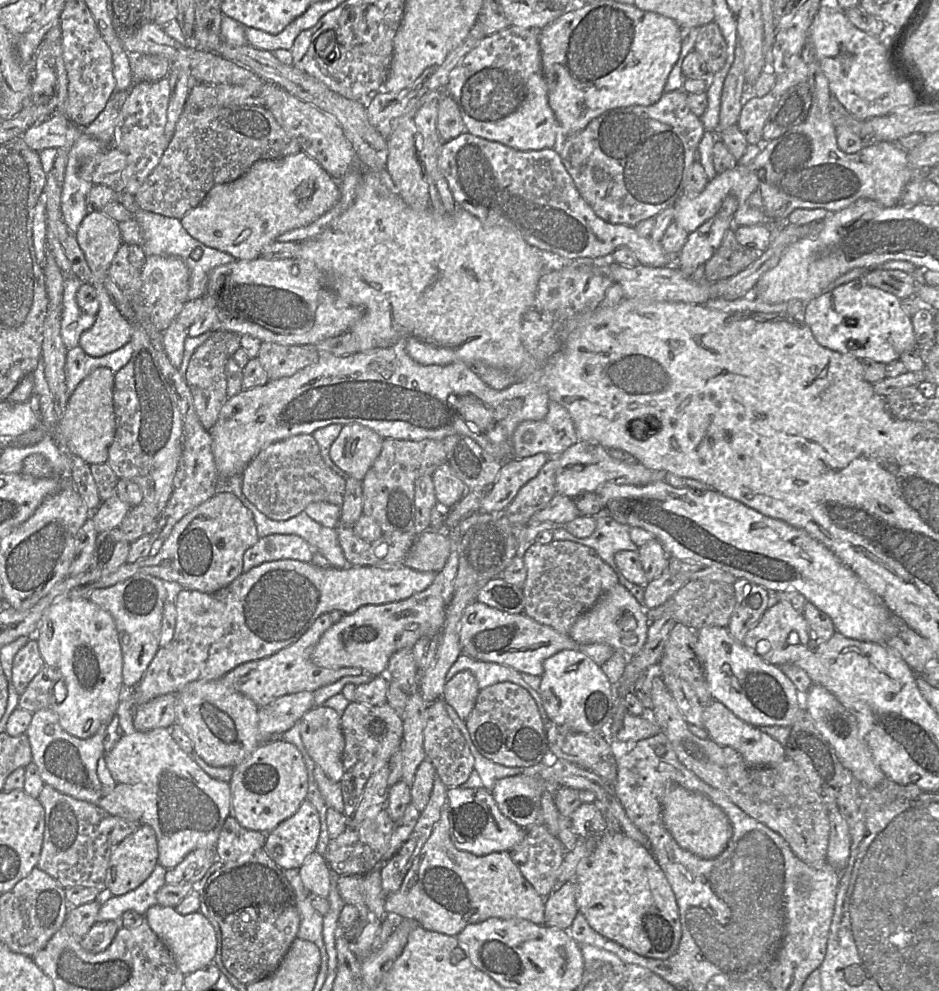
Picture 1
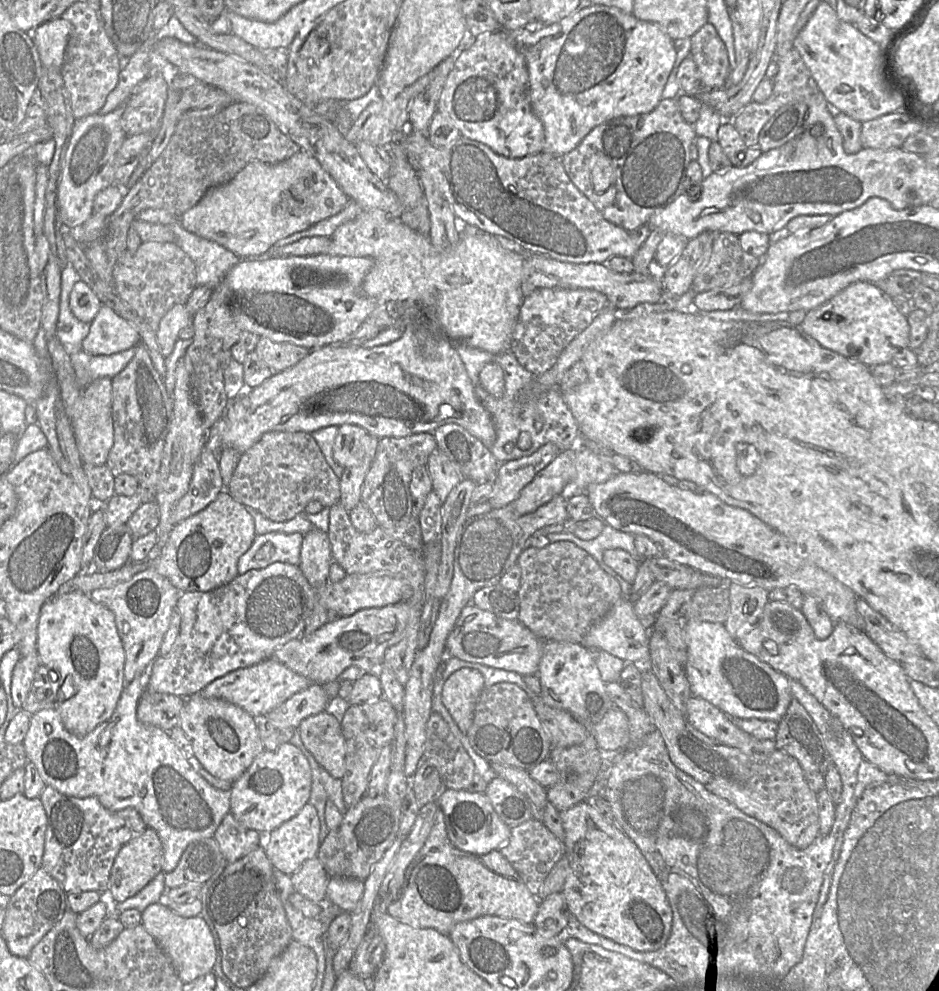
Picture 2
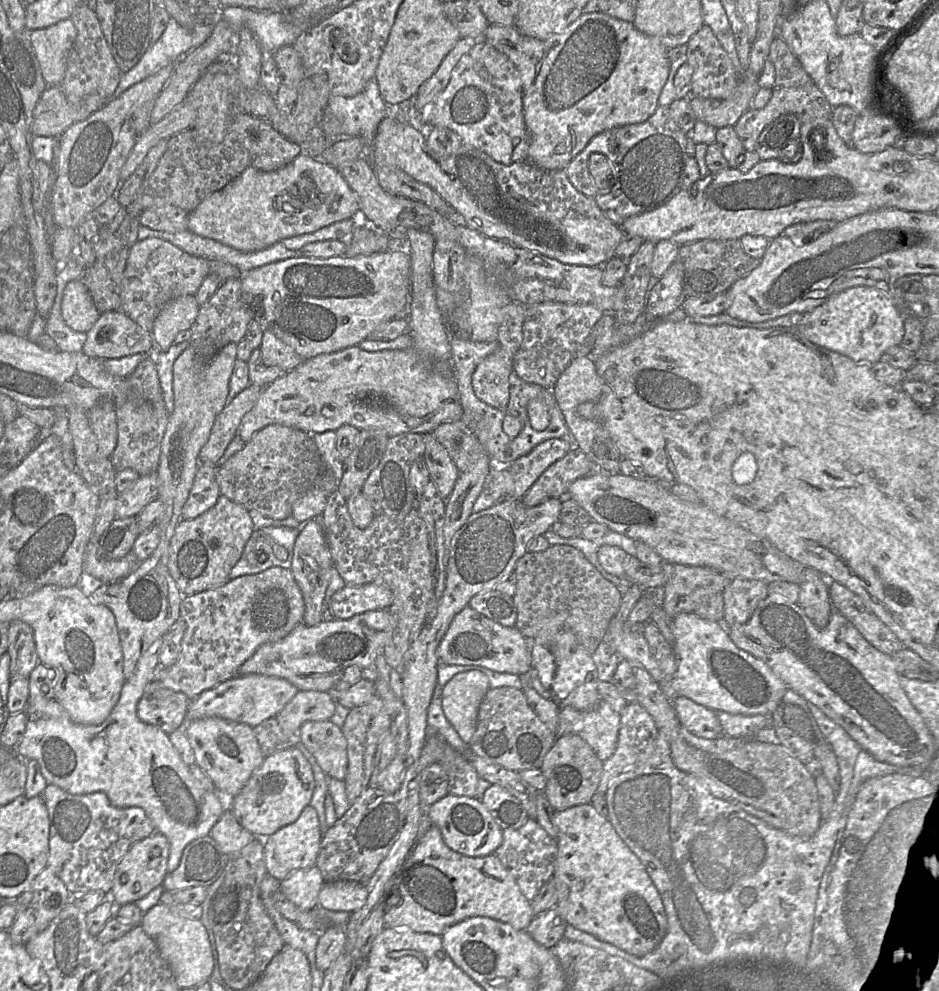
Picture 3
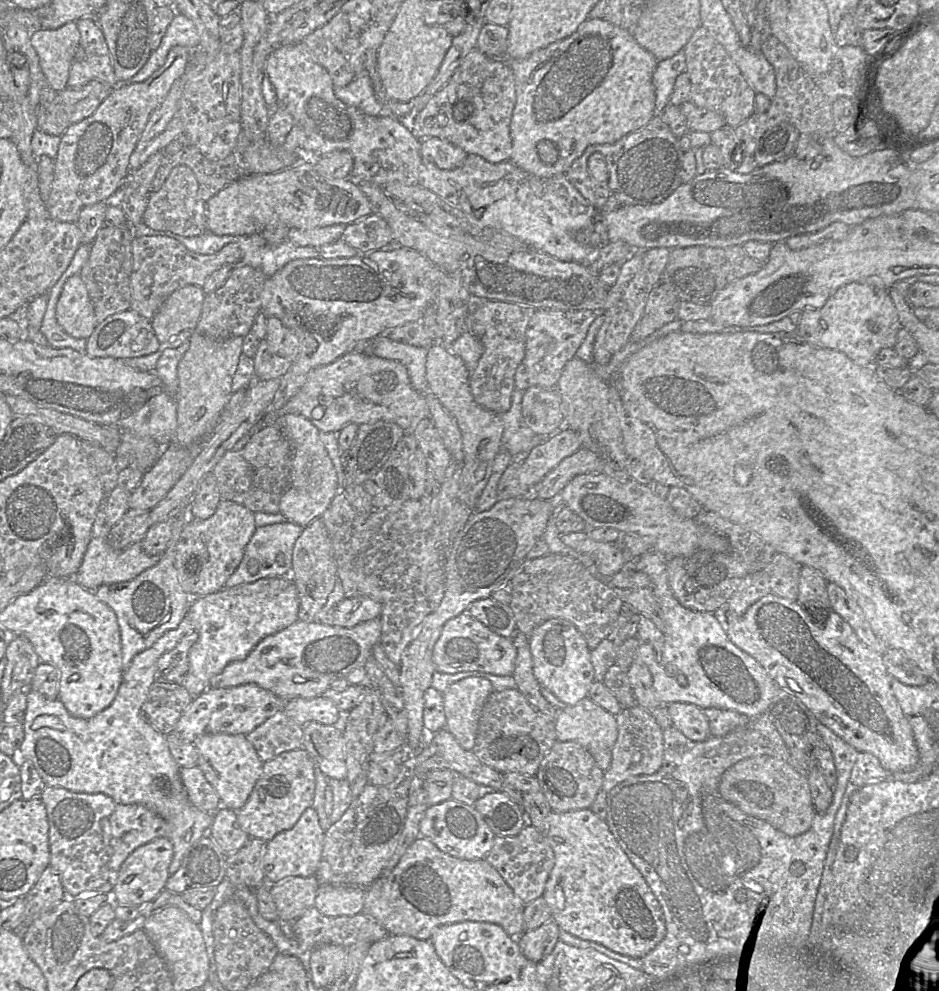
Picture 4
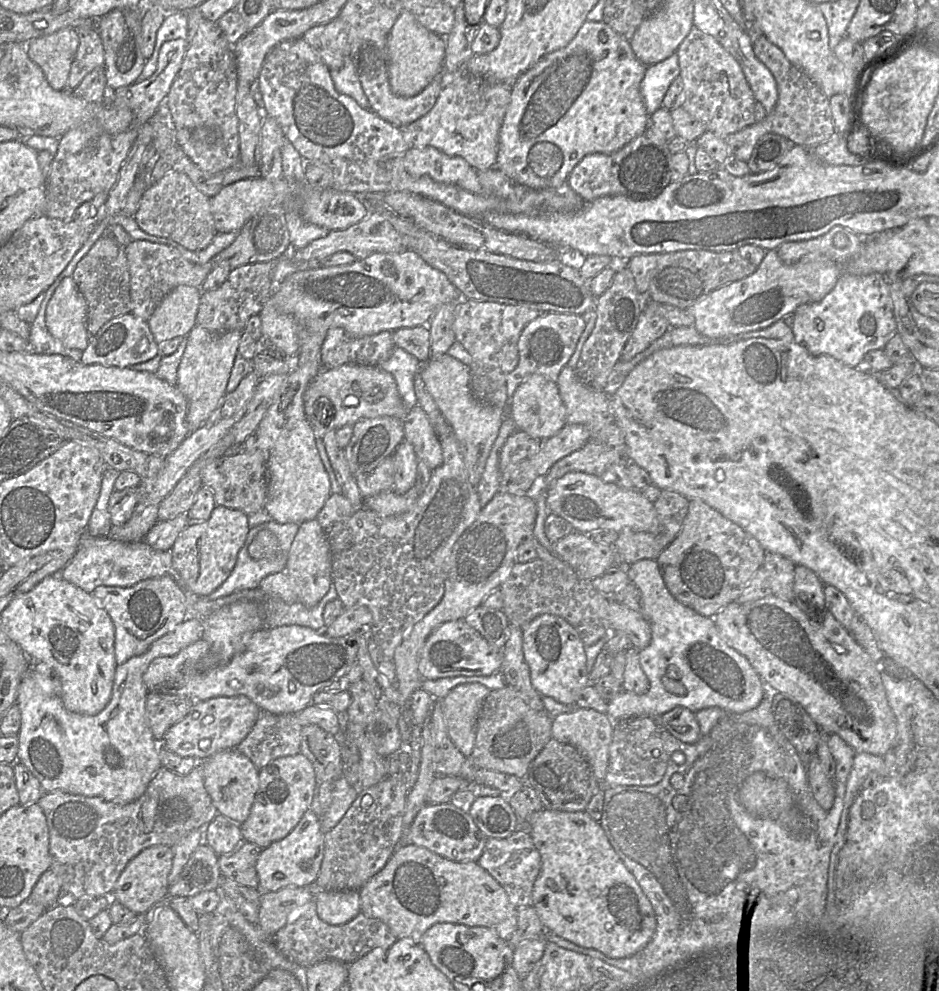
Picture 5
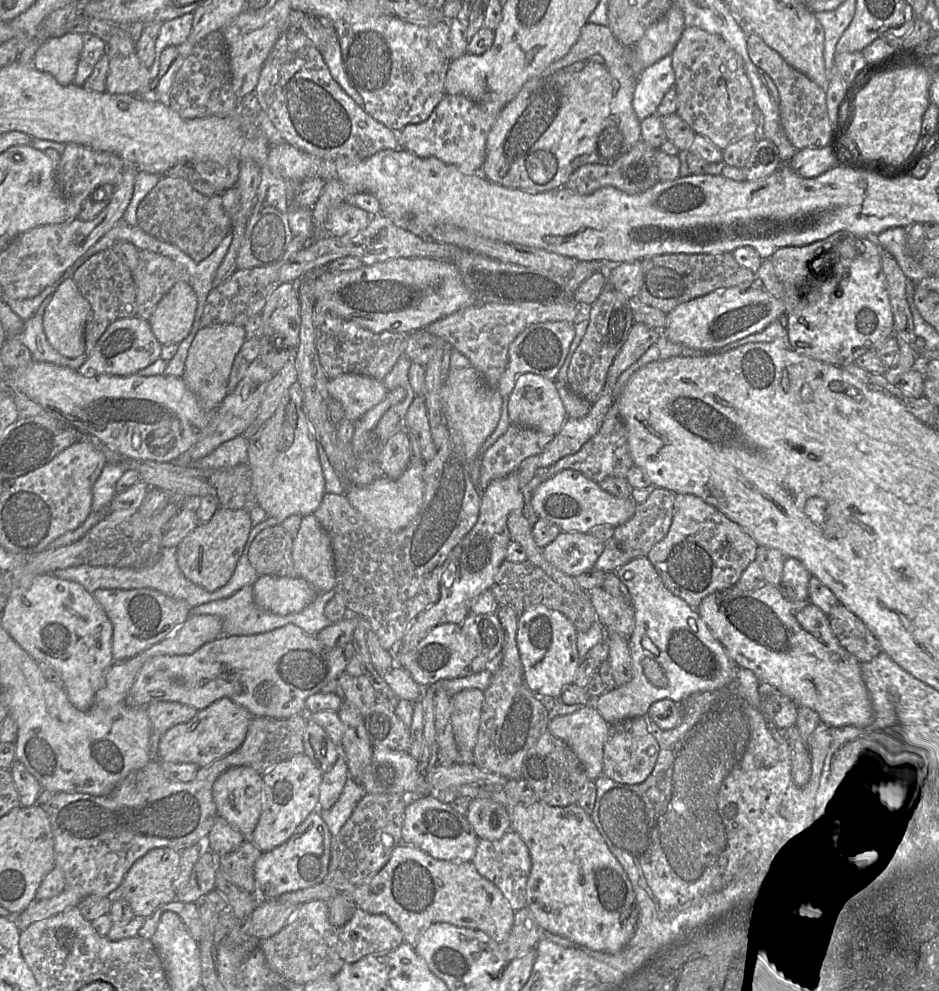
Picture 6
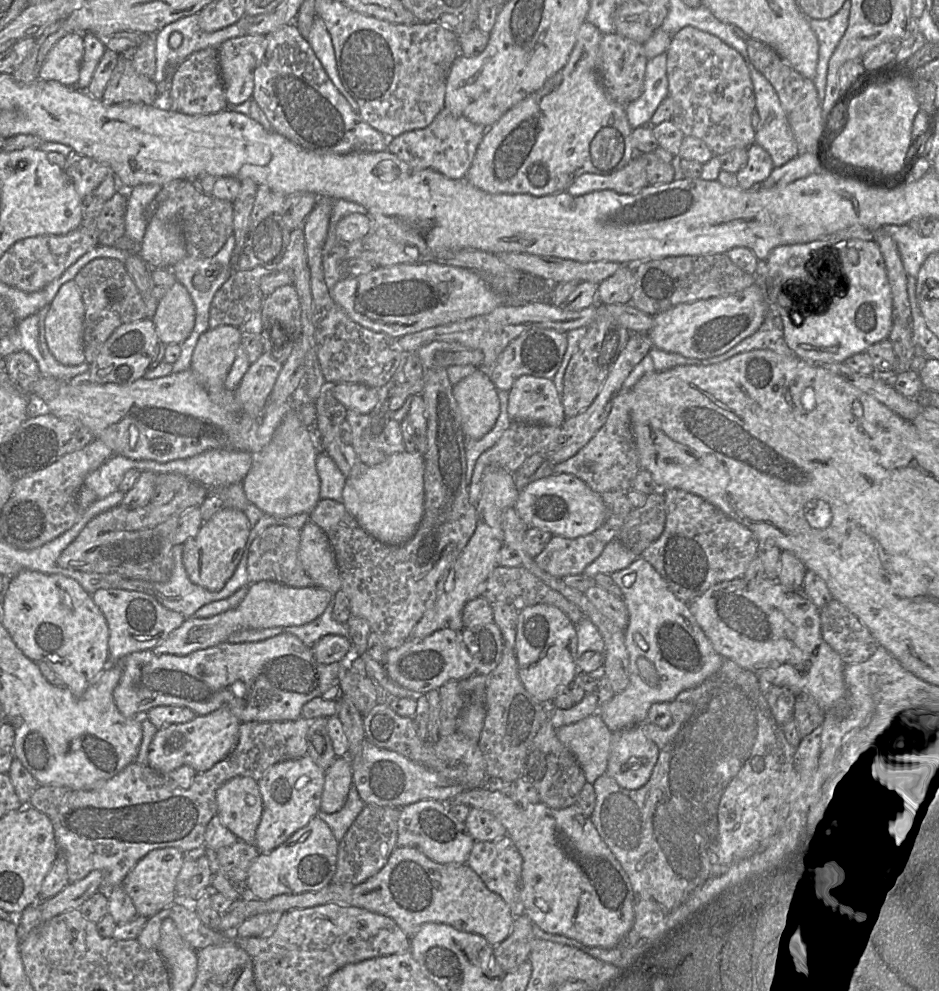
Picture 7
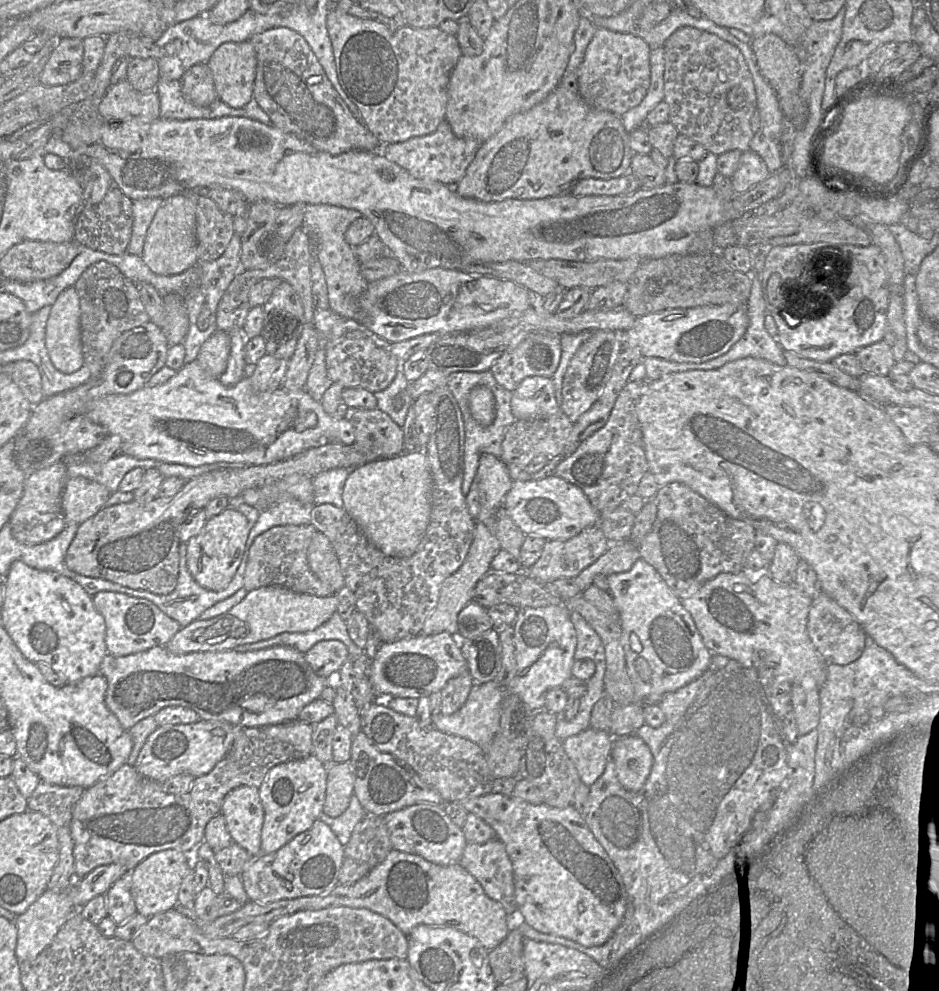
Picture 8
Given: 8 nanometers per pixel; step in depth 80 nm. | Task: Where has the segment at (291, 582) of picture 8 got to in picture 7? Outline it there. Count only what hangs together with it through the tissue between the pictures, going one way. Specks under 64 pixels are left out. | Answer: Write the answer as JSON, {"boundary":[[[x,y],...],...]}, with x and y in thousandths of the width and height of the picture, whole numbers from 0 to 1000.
{"boundary":[[[305,530],[283,533],[268,547],[263,565],[264,587],[291,586],[312,593],[333,592],[334,587],[318,565],[319,535]]]}

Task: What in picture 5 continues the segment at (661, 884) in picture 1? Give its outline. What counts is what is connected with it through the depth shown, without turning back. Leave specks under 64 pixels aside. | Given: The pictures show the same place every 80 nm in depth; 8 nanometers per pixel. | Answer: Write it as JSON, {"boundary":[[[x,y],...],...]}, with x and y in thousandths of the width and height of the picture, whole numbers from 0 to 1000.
{"boundary":[[[577,816],[573,819],[569,819],[562,823],[560,827],[556,828],[555,836],[561,837],[561,834],[562,841],[576,865],[575,881],[567,898],[567,915],[572,920],[580,939],[594,943],[617,955],[635,958],[652,967],[669,966],[684,958],[693,948],[698,939],[699,926],[695,916],[675,884],[669,879],[652,856],[639,831],[632,827],[623,818],[604,819]]]}

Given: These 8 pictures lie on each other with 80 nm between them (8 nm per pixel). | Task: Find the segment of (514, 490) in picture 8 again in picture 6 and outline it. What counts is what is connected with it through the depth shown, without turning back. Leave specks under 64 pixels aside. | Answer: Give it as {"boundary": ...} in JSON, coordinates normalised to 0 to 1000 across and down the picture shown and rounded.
{"boundary":[[[603,473],[577,486],[570,494],[565,510],[573,524],[580,524],[596,533],[599,537],[626,538],[639,530],[650,530],[654,533],[674,522],[678,509],[671,503],[657,503],[643,495],[639,488],[628,484],[620,477]]]}

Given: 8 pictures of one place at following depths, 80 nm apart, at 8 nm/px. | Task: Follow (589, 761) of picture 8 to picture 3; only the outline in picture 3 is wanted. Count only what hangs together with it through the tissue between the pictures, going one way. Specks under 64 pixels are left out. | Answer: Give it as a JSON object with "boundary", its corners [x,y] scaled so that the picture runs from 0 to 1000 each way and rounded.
{"boundary":[[[644,707],[627,717],[603,712],[595,718],[594,742],[617,743],[641,769],[653,762],[659,735],[660,720]]]}

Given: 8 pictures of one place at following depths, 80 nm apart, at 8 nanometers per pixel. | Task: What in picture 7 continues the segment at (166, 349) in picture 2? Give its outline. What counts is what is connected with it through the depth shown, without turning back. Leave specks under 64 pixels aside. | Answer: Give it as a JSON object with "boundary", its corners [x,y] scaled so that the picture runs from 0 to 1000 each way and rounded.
{"boundary":[[[187,284],[169,304],[162,324],[171,344],[193,347],[202,338],[208,326],[208,309],[192,285]]]}

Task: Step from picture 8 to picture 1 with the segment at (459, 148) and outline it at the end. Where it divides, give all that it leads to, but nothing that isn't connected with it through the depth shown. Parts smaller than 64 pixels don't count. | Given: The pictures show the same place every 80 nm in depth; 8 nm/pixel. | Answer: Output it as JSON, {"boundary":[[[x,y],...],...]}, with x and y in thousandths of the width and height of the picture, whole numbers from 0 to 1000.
{"boundary":[[[543,25],[519,35],[481,71],[473,93],[486,103],[495,132],[554,152],[594,149],[600,145],[584,102],[574,30]]]}

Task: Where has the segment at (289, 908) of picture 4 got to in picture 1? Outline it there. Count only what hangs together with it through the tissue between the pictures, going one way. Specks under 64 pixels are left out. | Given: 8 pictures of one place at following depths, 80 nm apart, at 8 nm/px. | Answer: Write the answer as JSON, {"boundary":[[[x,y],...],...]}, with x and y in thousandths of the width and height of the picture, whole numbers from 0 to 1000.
{"boundary":[[[337,859],[330,862],[318,876],[318,882],[324,895],[330,901],[349,905],[353,893],[353,877],[343,863]]]}

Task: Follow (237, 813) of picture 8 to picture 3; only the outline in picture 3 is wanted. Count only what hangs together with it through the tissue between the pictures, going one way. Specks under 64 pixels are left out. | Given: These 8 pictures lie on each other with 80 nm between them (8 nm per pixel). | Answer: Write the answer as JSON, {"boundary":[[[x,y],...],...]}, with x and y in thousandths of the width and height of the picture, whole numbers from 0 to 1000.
{"boundary":[[[224,724],[198,729],[196,739],[207,758],[209,771],[225,786],[230,797],[242,805],[250,804],[258,797],[282,765],[271,742],[269,735],[263,731]]]}

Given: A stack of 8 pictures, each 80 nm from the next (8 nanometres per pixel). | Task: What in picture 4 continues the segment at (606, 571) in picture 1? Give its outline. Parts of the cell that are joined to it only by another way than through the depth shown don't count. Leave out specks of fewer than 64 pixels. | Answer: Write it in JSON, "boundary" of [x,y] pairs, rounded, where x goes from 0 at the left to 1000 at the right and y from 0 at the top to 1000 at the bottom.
{"boundary":[[[597,559],[559,566],[543,586],[545,604],[542,608],[552,638],[564,642],[577,629],[586,625],[607,628],[621,642],[628,657],[651,640],[654,630],[665,616],[663,605],[652,592],[632,582],[614,564]]]}

